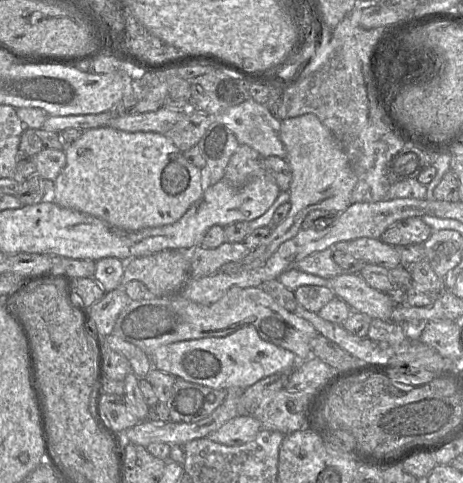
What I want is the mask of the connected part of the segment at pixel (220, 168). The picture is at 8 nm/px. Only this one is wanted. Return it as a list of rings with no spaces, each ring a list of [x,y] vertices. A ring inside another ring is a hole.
[[[214,120],[209,125],[197,144],[206,161],[206,183],[216,183],[224,178],[228,162],[239,145],[236,136],[221,121]]]

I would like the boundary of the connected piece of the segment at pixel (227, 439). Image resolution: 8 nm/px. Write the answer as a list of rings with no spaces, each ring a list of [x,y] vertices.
[[[239,415],[206,437],[227,446],[238,446],[252,441],[261,430],[261,423],[255,416]]]

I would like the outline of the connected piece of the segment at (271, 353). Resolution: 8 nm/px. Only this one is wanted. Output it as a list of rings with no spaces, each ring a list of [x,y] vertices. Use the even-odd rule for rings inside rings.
[[[252,325],[243,326],[225,337],[206,337],[163,345],[149,356],[153,368],[214,389],[247,388],[279,371],[293,370],[307,360],[299,359],[290,350],[266,342]]]

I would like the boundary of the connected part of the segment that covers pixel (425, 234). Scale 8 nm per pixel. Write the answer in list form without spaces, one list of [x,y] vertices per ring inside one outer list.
[[[413,216],[390,226],[381,240],[393,246],[424,243],[433,233],[432,228],[421,217]]]

